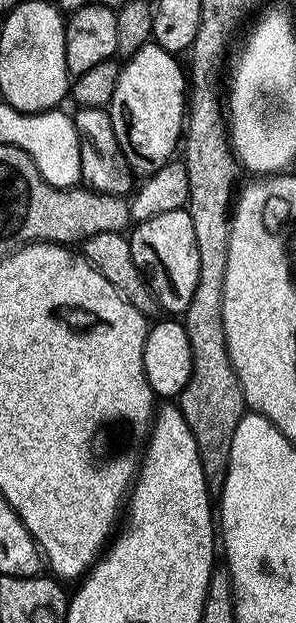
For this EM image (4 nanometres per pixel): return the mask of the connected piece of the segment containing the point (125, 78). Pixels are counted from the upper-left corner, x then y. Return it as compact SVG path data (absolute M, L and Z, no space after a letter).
M153 41L141 45L137 53L133 53L120 66L117 77L117 89L113 89L113 97L109 104L113 133L117 133L117 141L121 145L121 153L125 153L125 161L129 161L132 172L136 176L148 177L170 162L176 154L175 146L180 146L181 136L185 131L185 116L189 111L189 79L185 67L178 63L172 52L161 49Z

